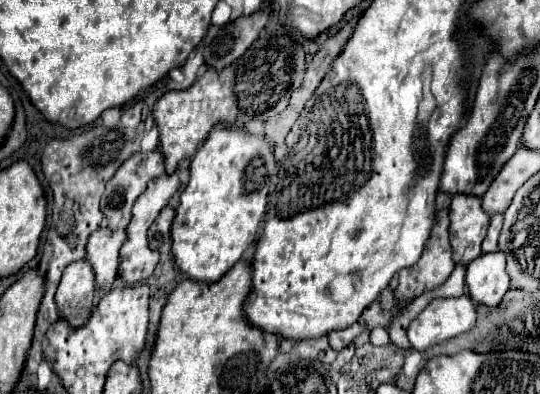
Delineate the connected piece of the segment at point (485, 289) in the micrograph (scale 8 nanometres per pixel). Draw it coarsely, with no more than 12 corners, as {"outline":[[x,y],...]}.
{"outline":[[480,254],[466,272],[474,302],[496,306],[510,288],[506,256]]}

